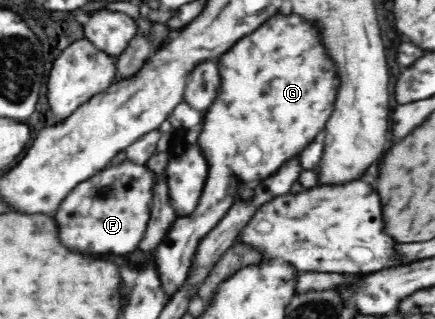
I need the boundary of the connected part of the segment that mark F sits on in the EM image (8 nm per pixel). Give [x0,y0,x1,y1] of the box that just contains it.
[54,159,154,256]

